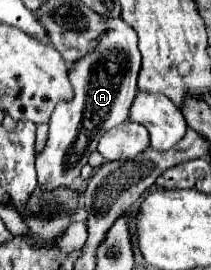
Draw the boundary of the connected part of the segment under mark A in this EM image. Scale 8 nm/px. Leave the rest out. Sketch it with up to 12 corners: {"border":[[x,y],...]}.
{"border":[[123,18],[69,70],[37,156],[45,190],[75,186],[127,120],[141,54]]}

